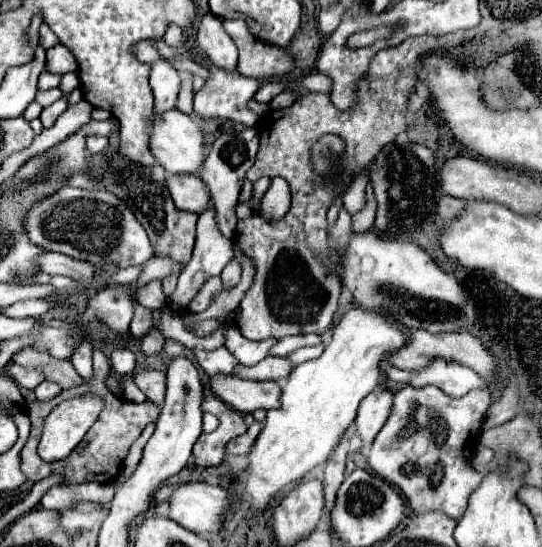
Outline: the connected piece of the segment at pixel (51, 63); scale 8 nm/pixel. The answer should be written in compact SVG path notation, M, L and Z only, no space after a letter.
M57 44L57 46L47 50L45 70L51 74L57 74L57 76L63 76L63 74L77 70L77 60L73 58L73 54L63 44Z

